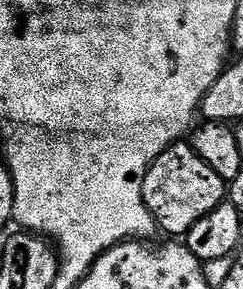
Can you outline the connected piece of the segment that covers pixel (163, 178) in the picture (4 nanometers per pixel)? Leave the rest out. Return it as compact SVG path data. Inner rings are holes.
M191 144L171 145L148 169L144 180L144 202L150 215L156 220L157 230L172 239L183 238L210 211L226 201L226 183L192 149Z

